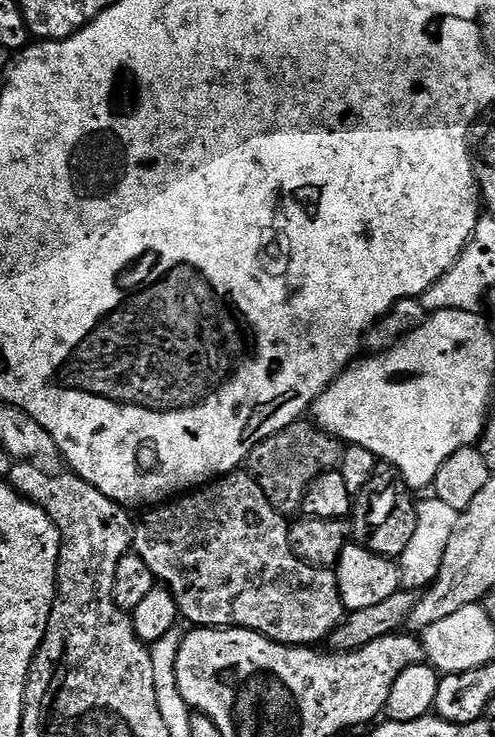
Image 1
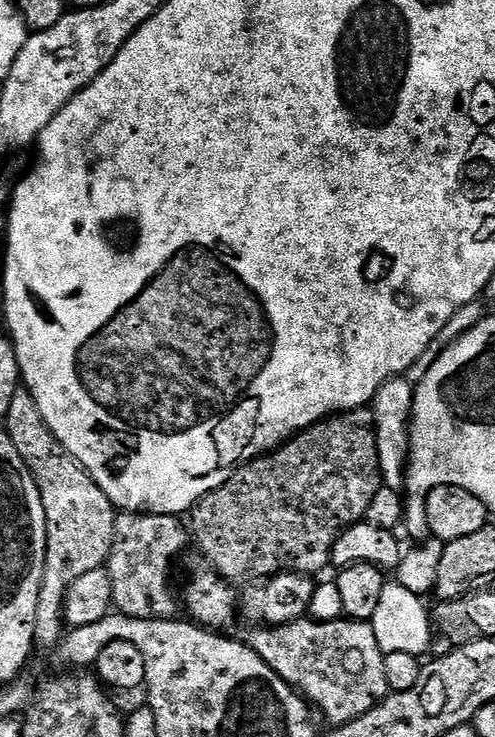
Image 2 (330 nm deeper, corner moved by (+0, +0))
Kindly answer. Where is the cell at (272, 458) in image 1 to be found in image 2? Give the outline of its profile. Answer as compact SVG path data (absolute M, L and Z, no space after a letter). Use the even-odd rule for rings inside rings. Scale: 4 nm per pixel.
M365 406L355 408L352 412L341 412L333 414L325 419L319 420L316 424L311 424L303 432L297 432L291 440L284 441L278 448L265 452L264 455L251 460L249 464L243 464L241 468L232 473L229 480L218 490L206 494L190 510L192 524L190 520L190 536L200 547L202 555L208 559L207 567L221 576L223 580L231 582L233 585L240 586L245 582L255 582L265 580L268 576L277 576L280 572L303 572L305 574L317 574L325 567L329 567L332 559L332 547L334 542L340 537L340 533L352 524L361 523L368 515L370 502L374 502L374 494L382 486L382 473L380 470L380 459L378 458L378 442L376 441L376 423L372 417L371 407Z

